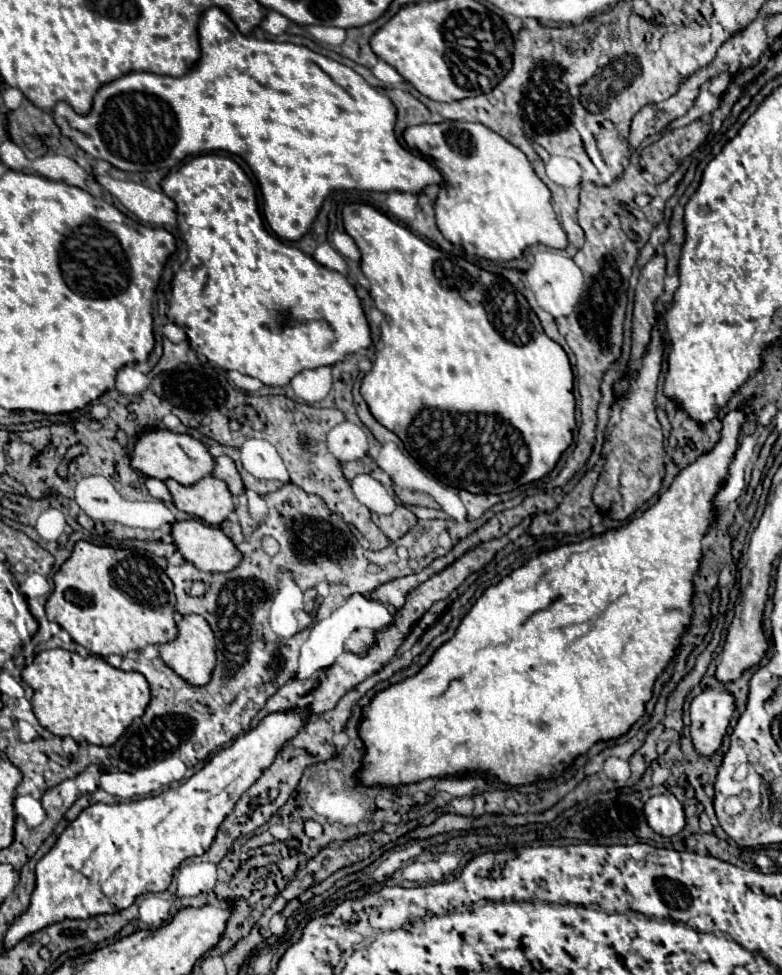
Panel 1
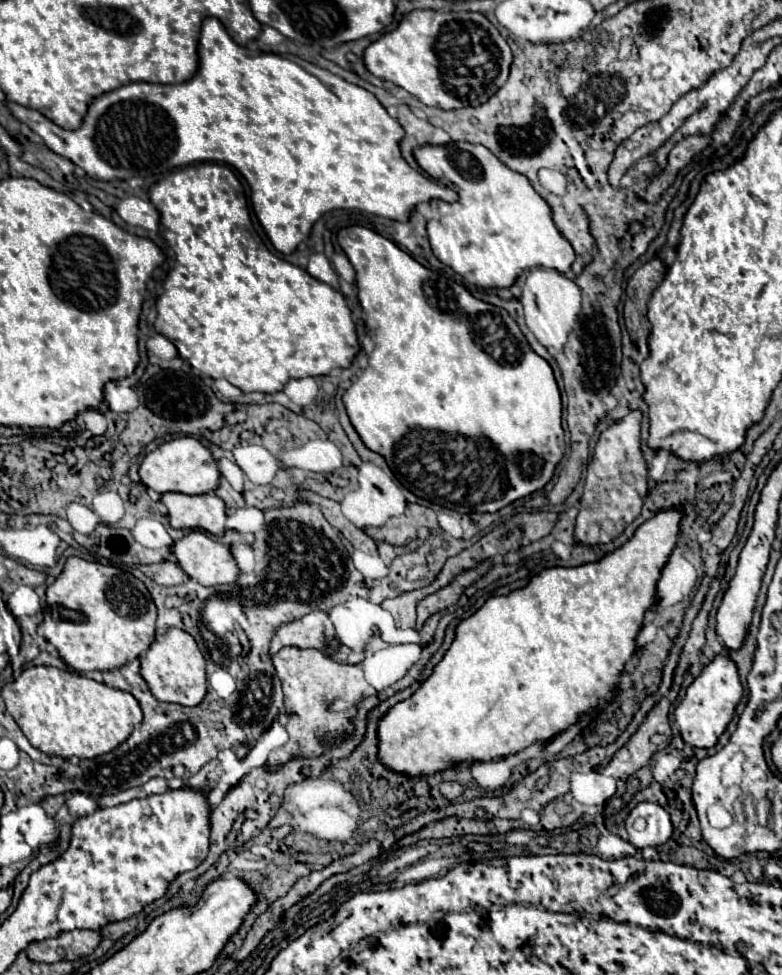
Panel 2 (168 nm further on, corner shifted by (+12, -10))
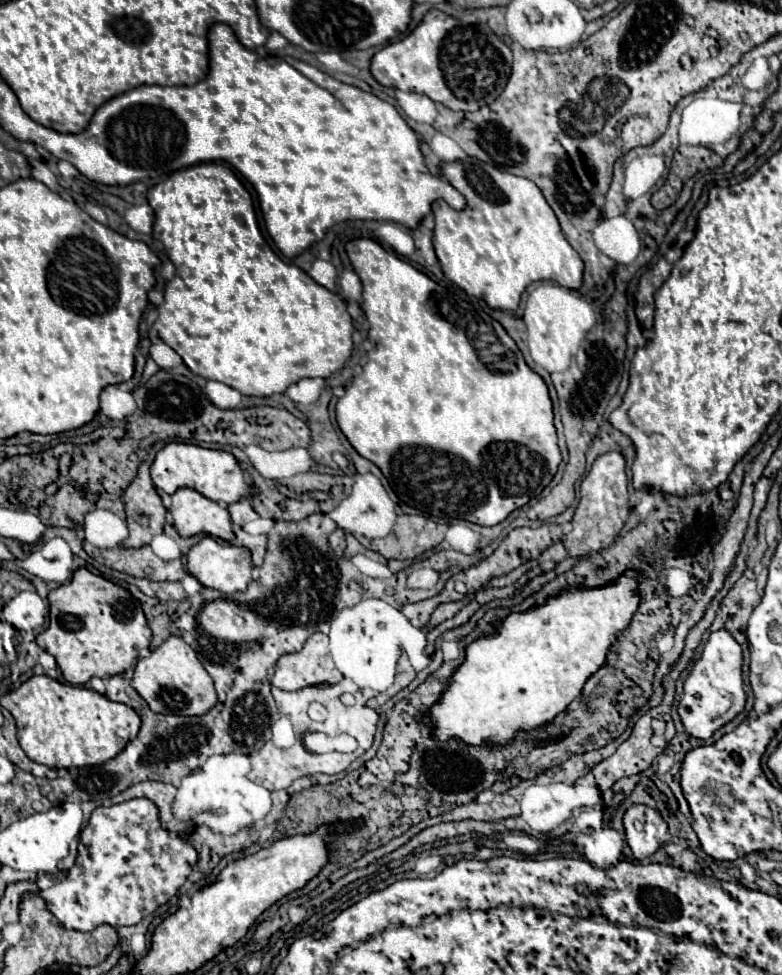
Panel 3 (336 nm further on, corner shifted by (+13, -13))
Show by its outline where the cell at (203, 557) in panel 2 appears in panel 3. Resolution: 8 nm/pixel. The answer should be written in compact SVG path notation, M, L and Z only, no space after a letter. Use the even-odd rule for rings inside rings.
M212 537L200 539L186 555L186 569L190 575L194 575L204 587L212 587L220 593L234 593L234 591L244 591L250 583L250 551L246 547L236 547L236 545L220 545Z

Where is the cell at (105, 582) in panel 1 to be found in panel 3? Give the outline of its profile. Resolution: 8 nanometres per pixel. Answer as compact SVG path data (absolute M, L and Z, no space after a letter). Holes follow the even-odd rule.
M86 567L76 569L68 583L52 589L48 593L48 603L50 603L50 625L36 637L36 642L50 655L54 655L64 679L72 685L84 685L90 677L110 677L126 671L130 663L138 659L140 653L138 641L146 641L146 647L150 645L152 631L148 627L144 611L140 609L140 603L132 597L132 593L122 585L104 579L102 575L90 573Z

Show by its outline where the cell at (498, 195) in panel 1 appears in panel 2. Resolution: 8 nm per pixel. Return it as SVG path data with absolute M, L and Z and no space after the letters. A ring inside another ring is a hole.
M451 142L449 146L427 144L415 150L415 158L429 176L459 194L459 200L453 204L441 200L431 201L433 218L427 222L427 232L433 254L445 266L453 268L459 276L463 276L469 284L475 284L479 288L509 288L521 276L523 270L533 266L553 268L563 274L571 270L575 252L555 228L549 204L533 190L533 186L523 174L507 168L485 146L469 142Z

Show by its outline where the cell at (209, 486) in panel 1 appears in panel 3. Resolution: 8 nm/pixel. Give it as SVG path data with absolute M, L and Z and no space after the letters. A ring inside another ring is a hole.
M178 489L176 493L172 493L170 513L180 537L204 533L224 541L234 539L228 509L224 505L218 505L216 501L206 499L194 489Z

